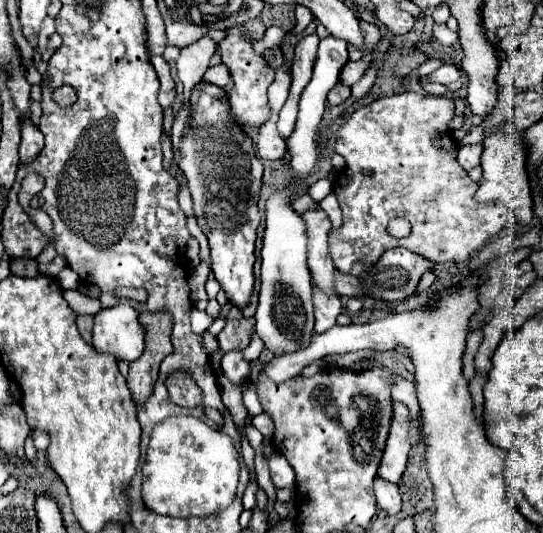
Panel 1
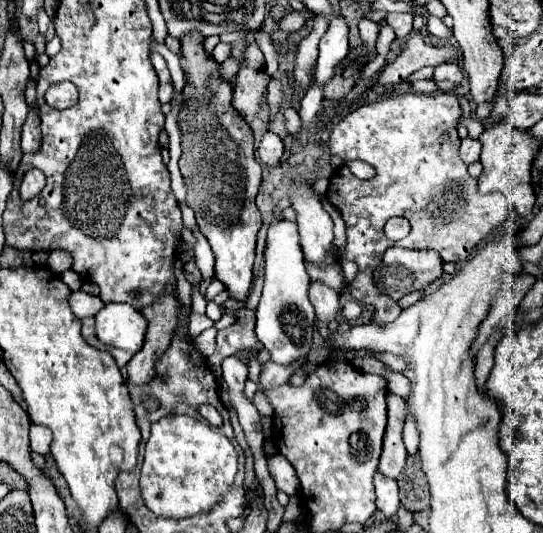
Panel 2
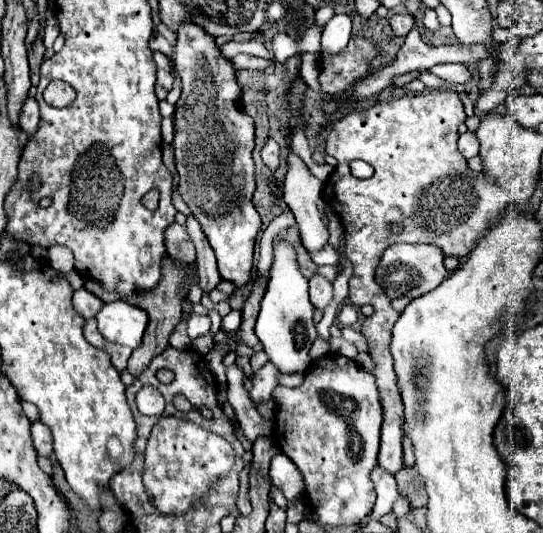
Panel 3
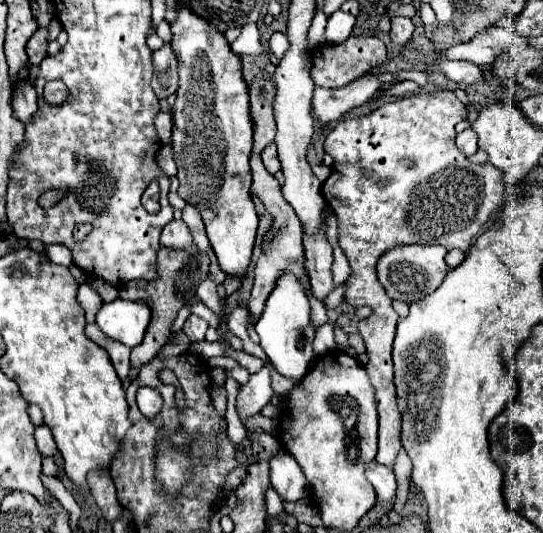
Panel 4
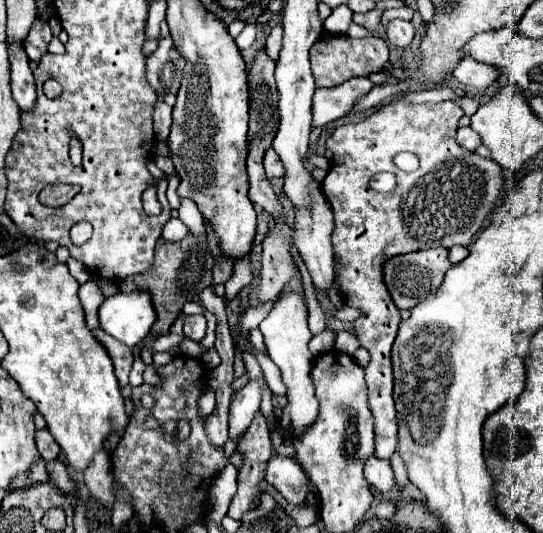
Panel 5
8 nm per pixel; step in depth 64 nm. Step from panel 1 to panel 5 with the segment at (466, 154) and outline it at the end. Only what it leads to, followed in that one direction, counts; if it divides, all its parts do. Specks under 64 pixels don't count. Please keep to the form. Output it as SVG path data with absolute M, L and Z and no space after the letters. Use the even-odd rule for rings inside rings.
M464 126L464 128L458 128L458 144L468 150L476 150L482 144L482 140L470 126Z

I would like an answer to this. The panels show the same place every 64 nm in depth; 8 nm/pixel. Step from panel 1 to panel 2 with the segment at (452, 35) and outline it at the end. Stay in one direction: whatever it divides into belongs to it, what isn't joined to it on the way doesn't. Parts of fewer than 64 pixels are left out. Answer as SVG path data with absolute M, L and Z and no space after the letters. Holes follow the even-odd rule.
M428 16L426 26L428 26L428 32L430 32L430 34L434 34L434 36L438 36L438 38L448 40L450 30L448 30L448 28L444 28L444 24L442 24L442 20L440 20L440 18L436 18L436 16Z

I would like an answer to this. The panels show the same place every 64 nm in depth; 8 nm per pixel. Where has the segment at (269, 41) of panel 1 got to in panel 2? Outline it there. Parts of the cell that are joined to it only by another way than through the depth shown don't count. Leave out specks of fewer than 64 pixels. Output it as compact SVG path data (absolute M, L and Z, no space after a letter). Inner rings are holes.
M256 43L248 45L244 54L243 63L255 70L260 70L265 67L264 55Z

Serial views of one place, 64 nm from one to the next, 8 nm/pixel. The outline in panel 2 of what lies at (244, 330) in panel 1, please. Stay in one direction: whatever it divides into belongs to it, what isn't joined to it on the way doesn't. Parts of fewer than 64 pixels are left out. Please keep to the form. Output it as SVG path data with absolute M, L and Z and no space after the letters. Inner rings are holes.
M240 308L236 312L236 324L220 330L216 336L216 349L212 352L212 356L208 356L208 364L212 368L212 372L216 374L216 378L222 378L222 360L238 354L244 348L256 348L258 346L258 338L254 334L254 310L248 308Z

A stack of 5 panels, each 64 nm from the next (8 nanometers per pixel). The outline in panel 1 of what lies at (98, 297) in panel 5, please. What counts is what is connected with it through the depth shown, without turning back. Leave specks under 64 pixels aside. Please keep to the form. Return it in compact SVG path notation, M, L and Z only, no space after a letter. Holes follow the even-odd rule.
M64 292L64 298L66 298L66 302L70 304L70 308L76 312L76 314L90 314L90 316L94 316L94 314L98 314L100 312L100 302L96 300L96 298L90 298L90 296L86 296L86 294L80 294L80 292Z

